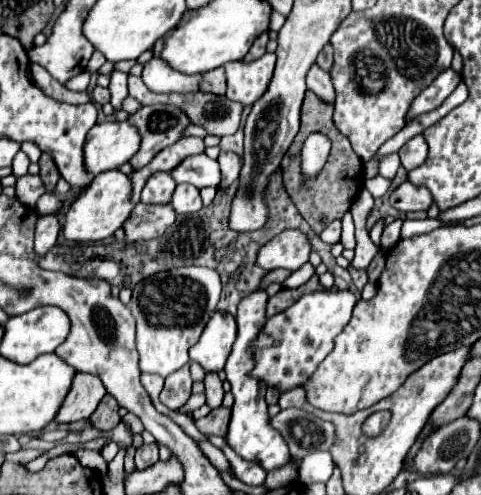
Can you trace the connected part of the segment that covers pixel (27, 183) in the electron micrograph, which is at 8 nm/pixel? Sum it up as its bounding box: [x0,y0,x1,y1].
[16,175,44,209]

